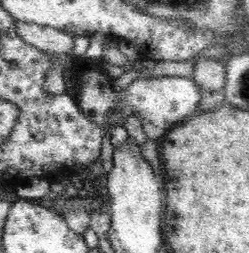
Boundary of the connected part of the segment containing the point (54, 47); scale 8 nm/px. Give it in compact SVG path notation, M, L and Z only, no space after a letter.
M16 22L16 31L22 41L47 53L70 54L74 50L74 35L52 27Z

